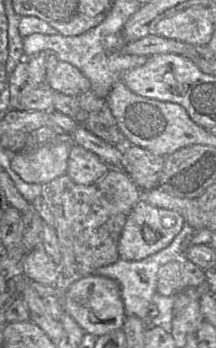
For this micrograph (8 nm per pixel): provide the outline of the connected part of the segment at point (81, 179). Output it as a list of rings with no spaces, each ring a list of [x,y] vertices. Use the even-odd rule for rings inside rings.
[[[79,145],[71,147],[66,175],[77,184],[90,185],[101,180],[110,166],[97,154]]]

